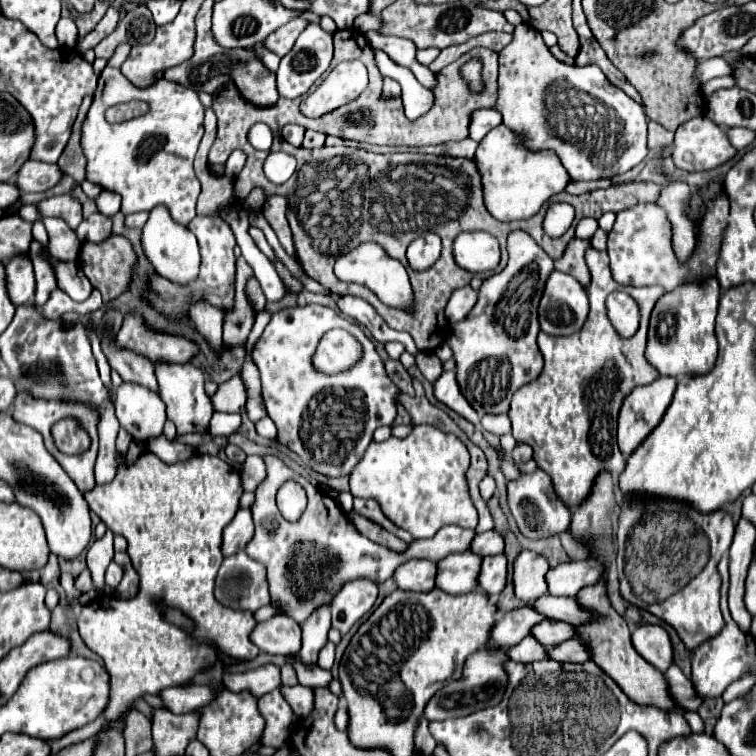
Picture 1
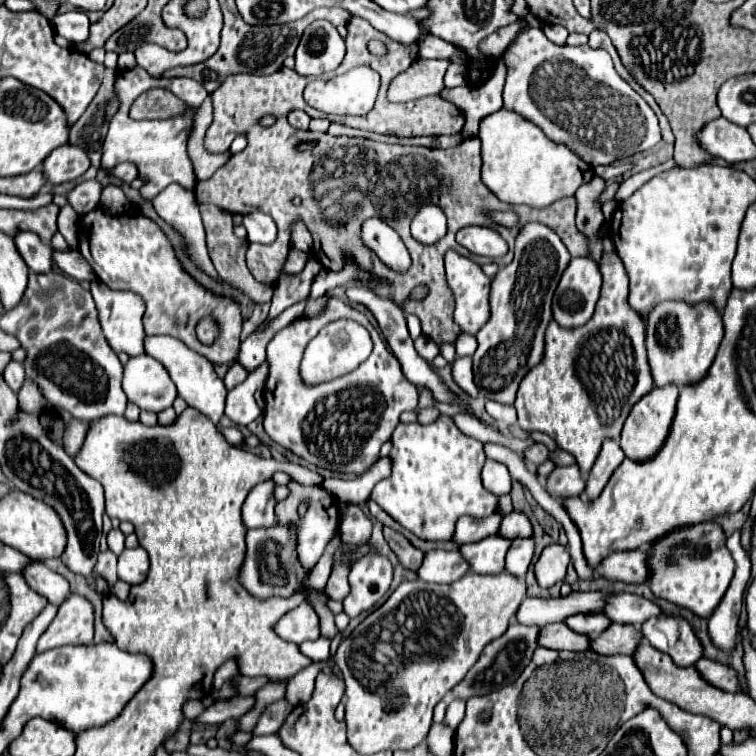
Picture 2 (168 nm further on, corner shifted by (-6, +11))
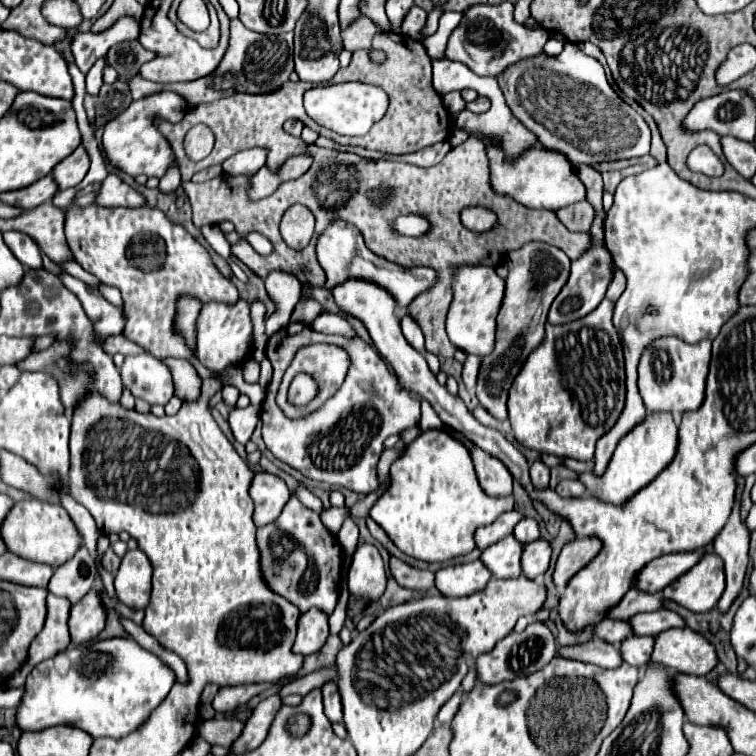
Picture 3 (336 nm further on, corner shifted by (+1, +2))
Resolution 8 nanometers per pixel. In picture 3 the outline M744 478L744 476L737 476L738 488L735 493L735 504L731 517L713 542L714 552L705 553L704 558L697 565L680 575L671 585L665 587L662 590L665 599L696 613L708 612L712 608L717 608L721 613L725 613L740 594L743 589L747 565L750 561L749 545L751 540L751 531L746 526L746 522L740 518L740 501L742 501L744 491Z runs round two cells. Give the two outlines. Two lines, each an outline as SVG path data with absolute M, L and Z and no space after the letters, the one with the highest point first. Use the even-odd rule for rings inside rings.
M737 476L738 488L735 493L735 504L731 517L713 542L713 551L721 557L725 571L725 589L717 604L717 609L721 613L729 610L743 589L744 577L750 561L751 531L746 526L746 522L740 518L740 501L742 501L744 491L744 478L744 476Z
M705 553L697 565L680 575L662 590L665 599L680 604L686 610L704 613L717 608L725 589L725 571L721 557Z

